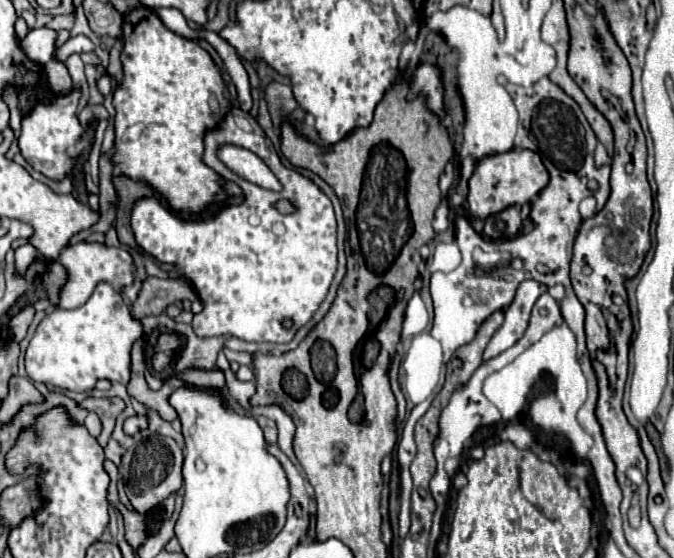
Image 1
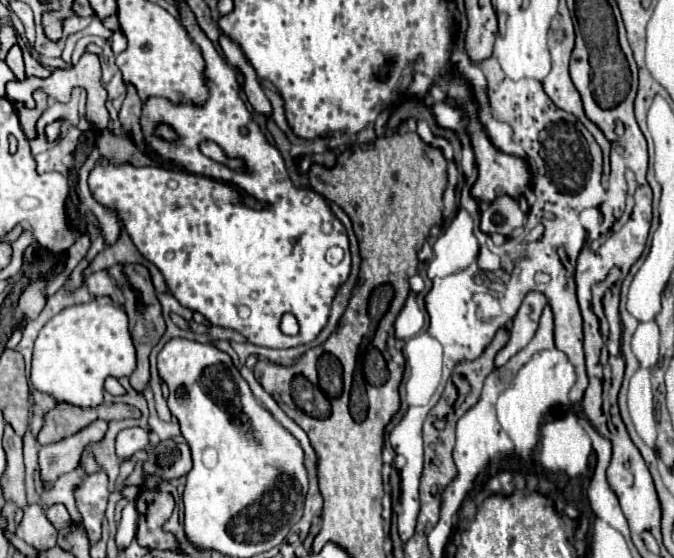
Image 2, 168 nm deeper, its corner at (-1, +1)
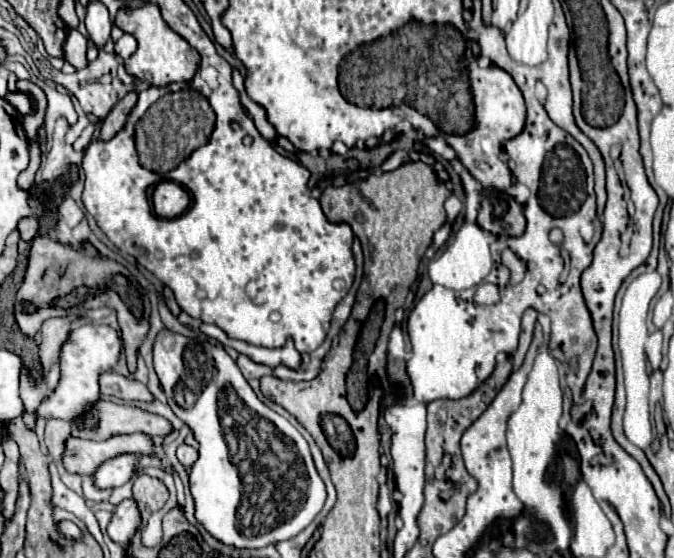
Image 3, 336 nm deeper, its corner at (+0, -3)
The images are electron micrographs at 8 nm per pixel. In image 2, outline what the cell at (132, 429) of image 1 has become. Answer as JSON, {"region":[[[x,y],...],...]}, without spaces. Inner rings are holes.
{"region":[[[124,428],[116,436],[116,454],[120,458],[130,458],[134,452],[144,450],[148,446],[148,430],[144,428]]]}

